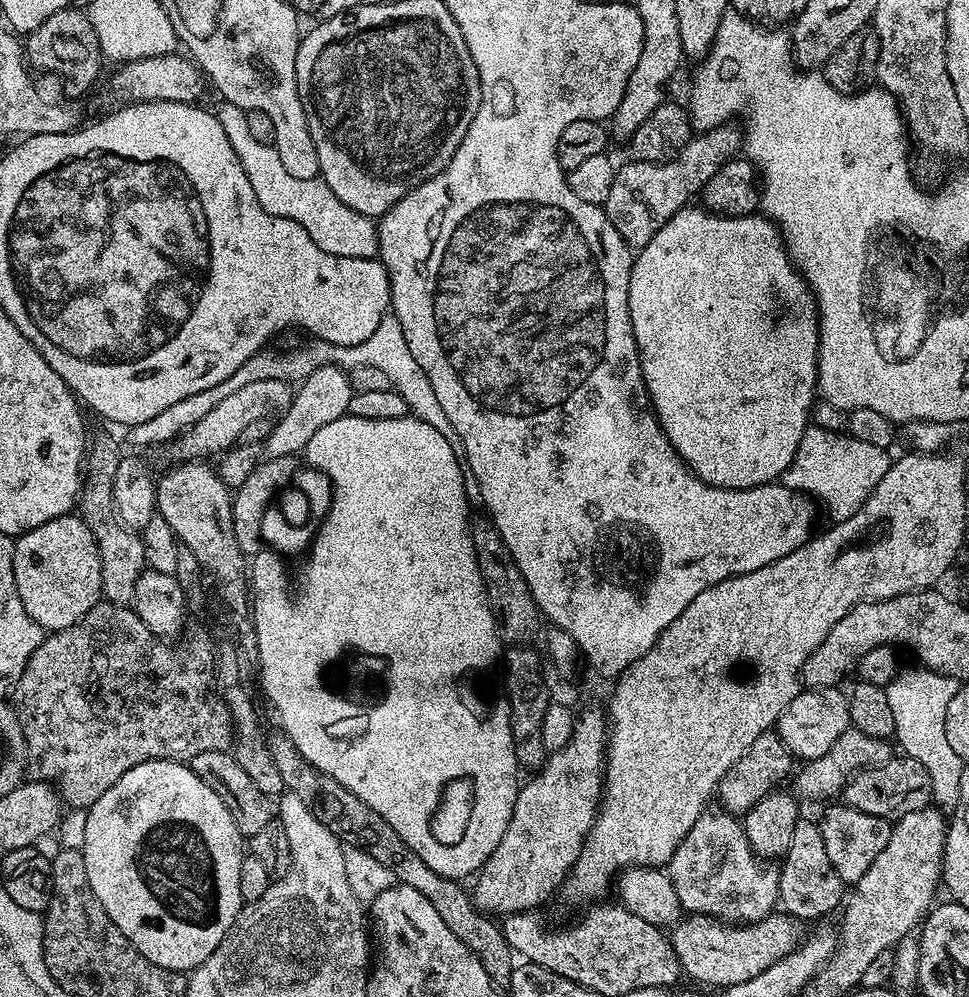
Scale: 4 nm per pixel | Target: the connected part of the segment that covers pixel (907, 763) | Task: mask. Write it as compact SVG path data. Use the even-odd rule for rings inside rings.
M896 754L885 764L873 764L871 768L860 769L845 786L842 800L866 814L895 822L904 815L922 810L933 803L931 780L922 763L908 755Z

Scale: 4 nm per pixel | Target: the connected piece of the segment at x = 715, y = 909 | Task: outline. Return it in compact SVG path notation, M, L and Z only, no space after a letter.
M705 810L690 826L690 834L682 838L666 865L681 909L693 916L715 916L742 924L773 915L780 898L779 867L767 868L769 865L756 855L737 817L723 810L712 811Z

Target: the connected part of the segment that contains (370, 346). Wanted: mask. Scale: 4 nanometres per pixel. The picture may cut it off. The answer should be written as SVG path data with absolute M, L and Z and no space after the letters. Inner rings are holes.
M391 314L384 316L382 322L378 322L378 330L374 330L374 334L370 334L370 338L366 338L366 342L358 342L358 346L338 346L315 338L309 339L307 342L309 344L302 345L297 352L268 352L269 350L257 352L241 368L234 370L234 374L230 374L230 378L226 378L226 382L222 382L218 386L210 386L210 390L198 390L198 394L190 394L190 398L182 398L182 402L174 402L174 406L160 411L155 418L131 425L127 429L129 442L136 448L152 448L155 444L171 445L172 441L177 439L180 433L185 432L190 425L200 421L206 414L210 414L210 410L214 410L214 406L218 406L218 402L222 402L222 398L234 394L234 390L242 390L242 386L246 386L246 382L258 382L262 378L299 382L305 380L310 374L314 374L314 370L318 370L323 364L334 364L337 368L345 370L354 366L374 366L378 370L382 370L386 374L386 378L390 378L392 389L398 394L402 394L402 398L406 398L409 413L418 417L422 422L434 426L434 430L438 430L438 434L442 434L442 438L446 438L450 450L454 450L456 456L463 457L462 438L458 434L458 430L454 430L454 426L450 426L450 418L446 418L441 404L438 403L438 397L434 394L434 386L430 386L430 378L426 378L426 374L422 374L422 366L418 366L414 354L410 354L410 346L406 346L406 334L402 334L402 326L398 326L396 316Z

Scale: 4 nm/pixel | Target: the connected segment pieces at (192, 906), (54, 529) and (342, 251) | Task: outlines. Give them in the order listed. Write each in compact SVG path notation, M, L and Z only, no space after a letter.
M151 760L126 770L126 774L122 774L122 778L118 778L118 782L114 782L114 786L110 786L110 790L106 790L102 798L98 798L98 802L90 805L85 816L88 817L84 820L82 851L86 858L86 874L90 877L90 890L98 894L98 902L102 902L114 926L118 926L118 930L122 930L122 934L126 934L130 943L143 956L150 958L150 962L171 972L188 974L199 964L206 962L206 958L214 954L222 938L226 938L230 926L234 926L241 908L245 905L242 889L238 887L238 873L242 870L246 844L238 826L234 826L234 818L230 818L230 810L226 810L226 802L222 802L222 798L218 798L218 794L214 794L214 790L210 790L210 786L206 786L206 782L202 782L202 778L198 778L198 774L194 774L187 763L178 760Z
M79 515L59 516L15 537L14 582L26 614L48 632L74 626L102 600L102 570L94 534Z
M227 102L221 103L221 105L220 109L215 109L214 114L220 119L222 130L226 130L226 138L230 138L230 146L234 146L234 154L238 154L238 162L242 162L242 170L246 170L246 178L250 178L250 187L254 190L262 210L266 210L278 218L290 218L294 222L298 222L298 226L302 226L302 230L306 230L306 234L310 234L310 238L314 238L314 243L321 250L326 250L326 254L334 254L342 258L377 259L380 243L376 233L378 224L373 217L358 214L358 210L350 210L350 206L346 206L346 202L342 202L342 198L338 198L338 194L334 194L334 190L330 190L330 186L326 186L323 178L314 180L294 178L286 171L286 166L282 166L282 158L278 158L278 150L275 146L263 144L252 137L246 126L245 109Z

